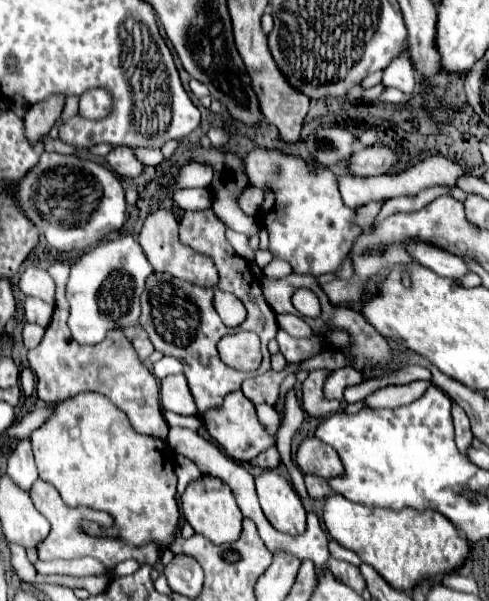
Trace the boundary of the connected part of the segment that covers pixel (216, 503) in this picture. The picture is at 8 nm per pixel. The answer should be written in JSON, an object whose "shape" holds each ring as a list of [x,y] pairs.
{"shape":[[[200,476],[198,480],[190,482],[186,492],[182,494],[182,512],[186,522],[194,528],[196,534],[206,536],[214,544],[234,542],[242,534],[242,510],[238,508],[238,502],[234,500],[234,492],[226,488],[224,480],[218,480],[214,476]]]}

